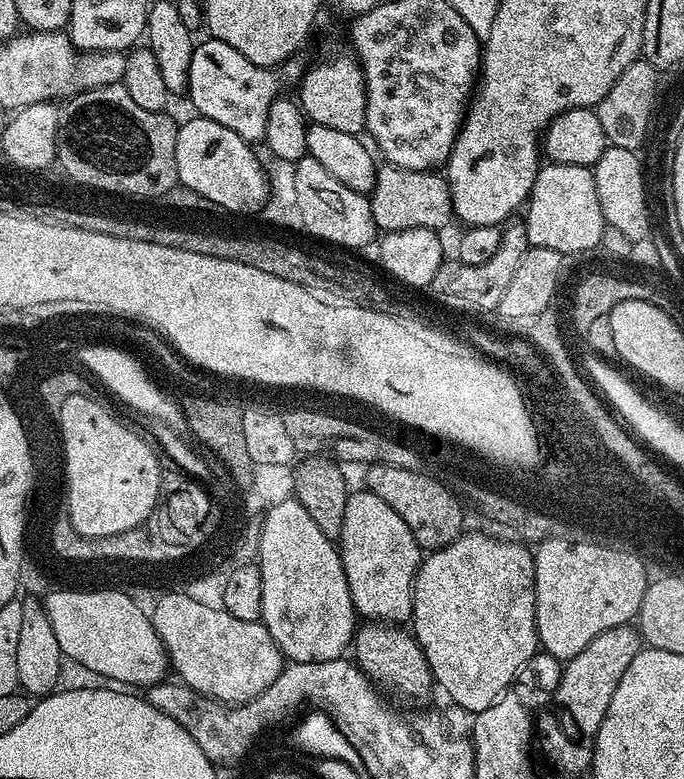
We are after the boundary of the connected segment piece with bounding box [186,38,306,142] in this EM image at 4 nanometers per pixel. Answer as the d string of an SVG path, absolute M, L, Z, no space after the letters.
M205 38L192 49L186 95L194 102L199 115L222 122L226 130L234 130L234 134L243 140L260 142L266 130L266 114L270 114L270 106L282 95L280 80L295 85L305 71L306 64L299 58L284 61L277 71L276 68L258 66L250 62L250 58L242 58L242 54L238 54L234 46L226 46L226 42Z

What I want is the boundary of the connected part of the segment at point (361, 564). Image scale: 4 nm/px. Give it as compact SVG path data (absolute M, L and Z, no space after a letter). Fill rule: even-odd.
M353 491L346 502L338 547L357 613L368 622L407 625L412 618L412 587L422 559L420 543L410 534L410 526L378 494Z

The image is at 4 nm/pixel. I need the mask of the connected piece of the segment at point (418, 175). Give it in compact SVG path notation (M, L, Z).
M385 163L376 169L376 181L370 199L374 222L381 233L397 232L407 228L444 230L444 227L454 220L450 186L447 179L436 170L415 172Z

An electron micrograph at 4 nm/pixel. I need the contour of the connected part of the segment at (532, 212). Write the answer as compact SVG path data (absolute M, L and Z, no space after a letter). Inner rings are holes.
M545 163L536 175L532 195L526 201L527 208L528 213L522 217L522 223L531 247L549 248L565 254L601 247L600 239L606 225L592 168Z

